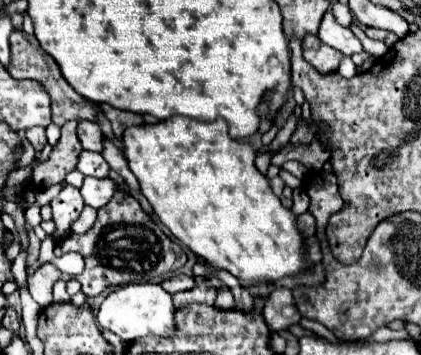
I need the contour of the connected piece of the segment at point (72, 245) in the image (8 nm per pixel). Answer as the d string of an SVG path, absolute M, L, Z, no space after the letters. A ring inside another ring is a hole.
M116 192L116 196L112 196L112 200L98 210L98 218L90 228L90 232L86 234L70 232L62 240L58 240L54 254L62 256L66 252L78 252L86 262L84 272L76 278L82 284L82 292L88 298L98 296L110 286L124 286L132 282L136 284L160 282L162 276L186 264L186 254L182 246L178 246L172 240L172 250L170 250L170 238L142 210L140 202L126 192Z

